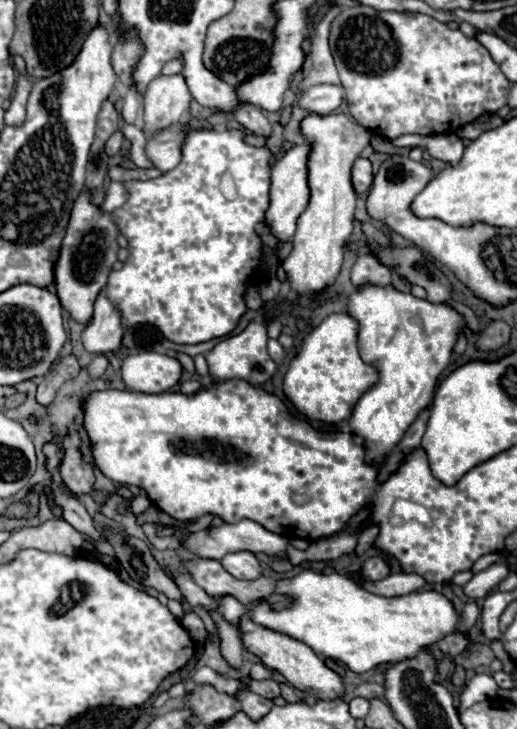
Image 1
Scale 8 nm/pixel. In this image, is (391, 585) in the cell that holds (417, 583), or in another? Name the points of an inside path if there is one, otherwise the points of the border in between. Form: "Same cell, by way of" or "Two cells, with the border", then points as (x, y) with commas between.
Same cell, by way of (403, 579)

